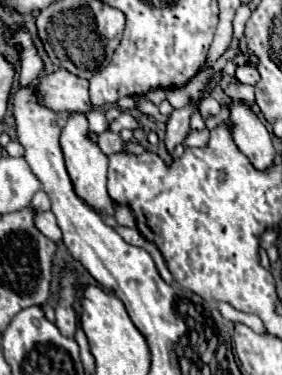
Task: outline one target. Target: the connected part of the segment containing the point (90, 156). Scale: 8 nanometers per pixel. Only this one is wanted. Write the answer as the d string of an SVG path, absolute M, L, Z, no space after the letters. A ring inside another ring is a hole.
M72 114L62 130L62 138L60 138L60 146L64 150L64 158L66 158L66 170L68 176L72 180L74 192L96 212L112 216L118 202L114 202L108 192L106 192L106 166L108 166L108 156L88 138L88 120L84 114Z

